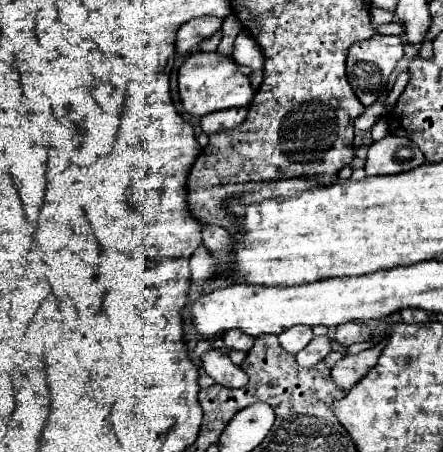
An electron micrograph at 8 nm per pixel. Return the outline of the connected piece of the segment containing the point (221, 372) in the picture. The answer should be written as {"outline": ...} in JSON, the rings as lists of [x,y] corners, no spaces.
{"outline":[[[211,349],[201,357],[201,361],[203,361],[205,373],[211,379],[215,379],[215,383],[219,383],[223,387],[243,387],[243,385],[247,385],[247,379],[249,379],[247,373],[241,367],[233,365],[225,351]]]}

